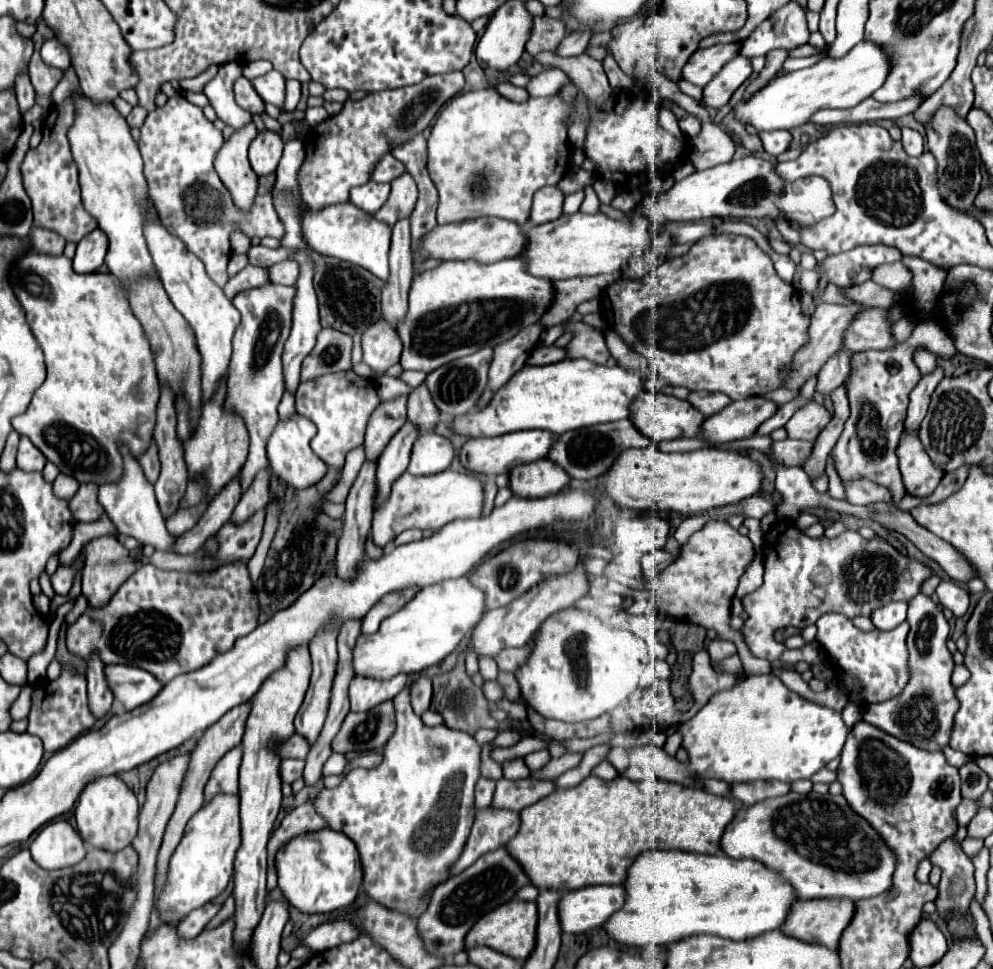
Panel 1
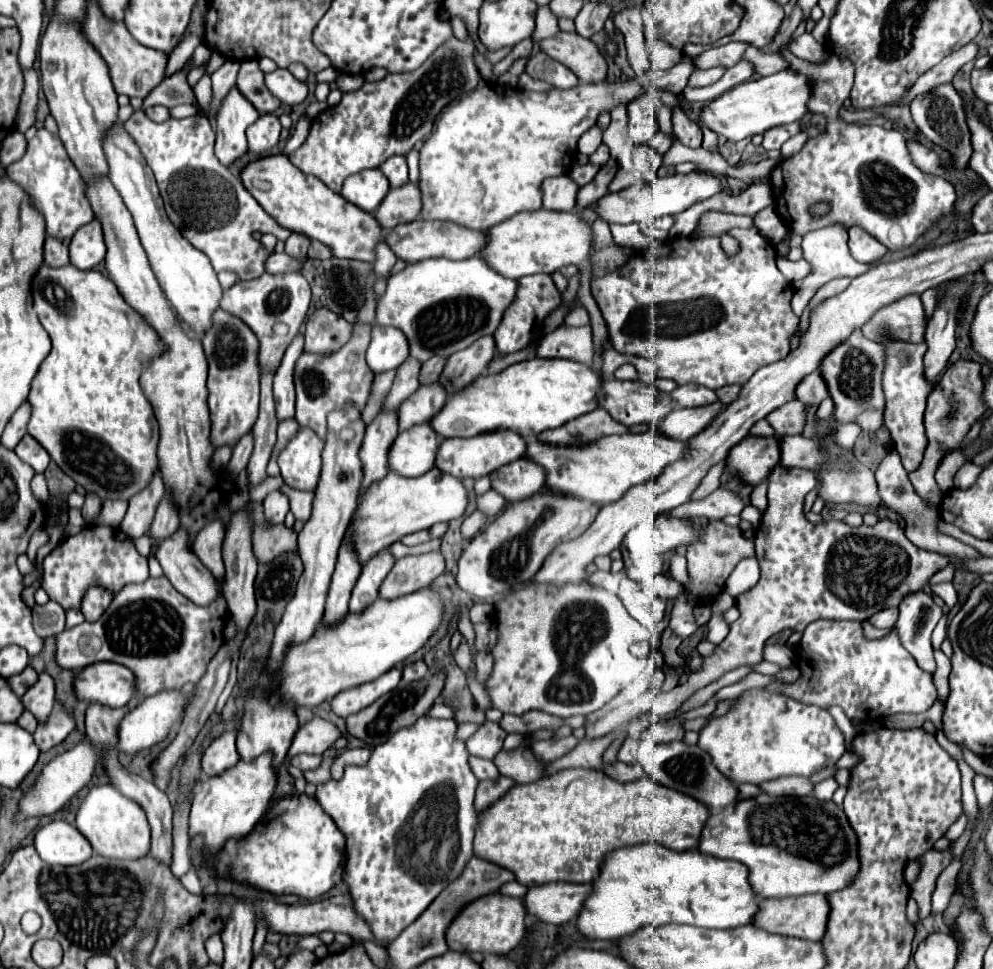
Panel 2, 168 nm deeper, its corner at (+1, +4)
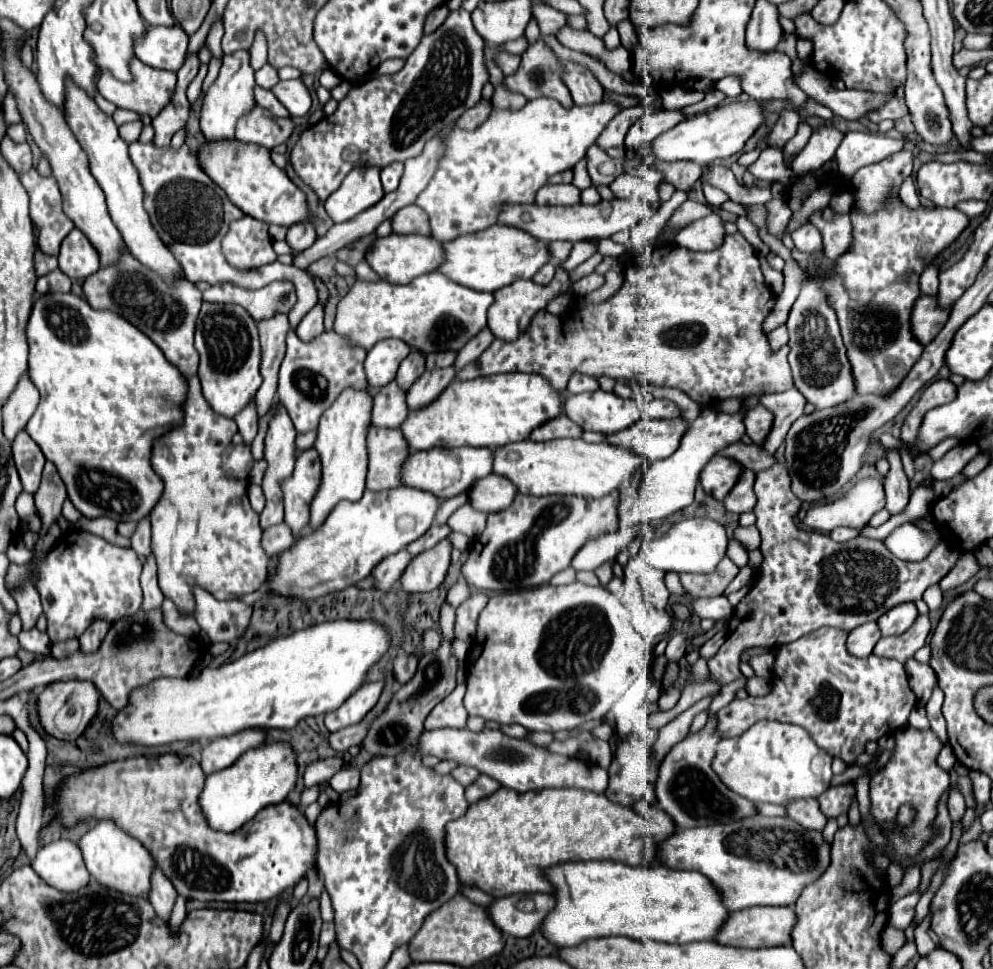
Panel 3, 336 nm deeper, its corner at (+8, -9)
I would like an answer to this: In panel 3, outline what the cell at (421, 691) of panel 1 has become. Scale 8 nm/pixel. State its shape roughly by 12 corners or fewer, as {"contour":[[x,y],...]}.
{"contour":[[398,655],[394,661],[394,679],[408,683],[416,673],[414,655]]}

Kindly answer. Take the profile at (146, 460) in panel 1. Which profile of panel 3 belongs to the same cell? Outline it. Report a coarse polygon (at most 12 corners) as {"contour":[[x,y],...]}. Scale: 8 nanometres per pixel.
{"contour":[[150,517],[138,521],[130,547],[138,557],[150,553]]}

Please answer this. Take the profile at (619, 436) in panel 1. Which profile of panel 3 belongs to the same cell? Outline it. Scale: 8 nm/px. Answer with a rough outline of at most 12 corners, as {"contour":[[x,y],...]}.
{"contour":[[566,415],[544,423],[532,441],[582,437],[582,427]]}

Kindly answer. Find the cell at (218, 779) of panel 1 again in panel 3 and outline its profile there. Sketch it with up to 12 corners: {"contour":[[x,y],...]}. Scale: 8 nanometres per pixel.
{"contour":[[248,729],[210,741],[202,749],[202,771],[210,775],[264,743],[264,731]]}

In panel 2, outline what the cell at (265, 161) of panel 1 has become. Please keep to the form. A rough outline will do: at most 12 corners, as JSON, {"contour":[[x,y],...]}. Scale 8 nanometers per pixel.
{"contour":[[263,114],[247,128],[249,150],[265,156],[279,142],[281,124]]}

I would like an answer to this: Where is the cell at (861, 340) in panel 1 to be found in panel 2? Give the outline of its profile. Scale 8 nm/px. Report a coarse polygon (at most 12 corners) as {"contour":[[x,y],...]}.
{"contour":[[907,294],[861,330],[871,340],[925,342],[921,298]]}

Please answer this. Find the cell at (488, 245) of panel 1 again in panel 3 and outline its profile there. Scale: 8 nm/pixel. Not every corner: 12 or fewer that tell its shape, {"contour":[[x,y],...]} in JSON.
{"contour":[[388,235],[366,253],[388,283],[410,283],[446,261],[424,235]]}

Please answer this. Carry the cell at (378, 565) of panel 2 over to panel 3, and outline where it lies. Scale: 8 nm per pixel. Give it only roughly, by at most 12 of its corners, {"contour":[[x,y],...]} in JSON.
{"contour":[[406,549],[372,569],[374,589],[390,591],[412,557]]}

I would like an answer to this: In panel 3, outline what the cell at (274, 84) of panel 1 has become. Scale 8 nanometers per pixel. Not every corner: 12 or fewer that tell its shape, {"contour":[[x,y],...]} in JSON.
{"contour":[[300,79],[280,81],[270,91],[290,111],[302,117],[312,99]]}

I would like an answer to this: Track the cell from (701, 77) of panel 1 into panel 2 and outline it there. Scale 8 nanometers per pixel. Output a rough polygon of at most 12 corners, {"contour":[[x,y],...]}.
{"contour":[[689,56],[669,68],[653,70],[653,86],[681,94],[693,72]]}

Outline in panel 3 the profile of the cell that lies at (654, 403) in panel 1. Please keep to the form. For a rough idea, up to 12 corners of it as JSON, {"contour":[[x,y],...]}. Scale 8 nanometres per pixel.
{"contour":[[602,389],[564,409],[584,431],[614,435],[642,419],[636,399]]}

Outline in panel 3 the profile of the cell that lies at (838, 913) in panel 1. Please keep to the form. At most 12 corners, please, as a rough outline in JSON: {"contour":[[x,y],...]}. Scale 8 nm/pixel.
{"contour":[[792,907],[730,913],[716,941],[754,949],[790,945]]}

